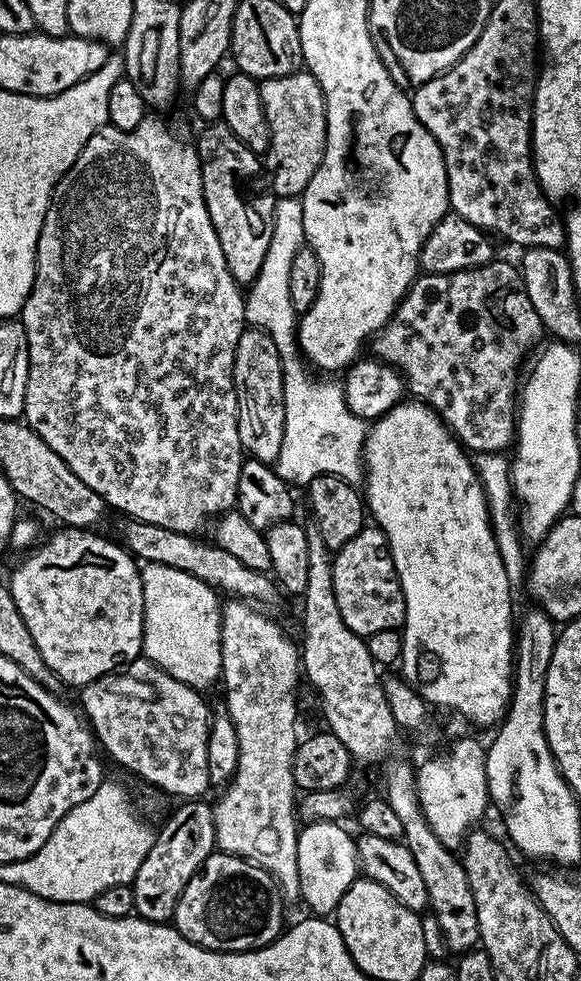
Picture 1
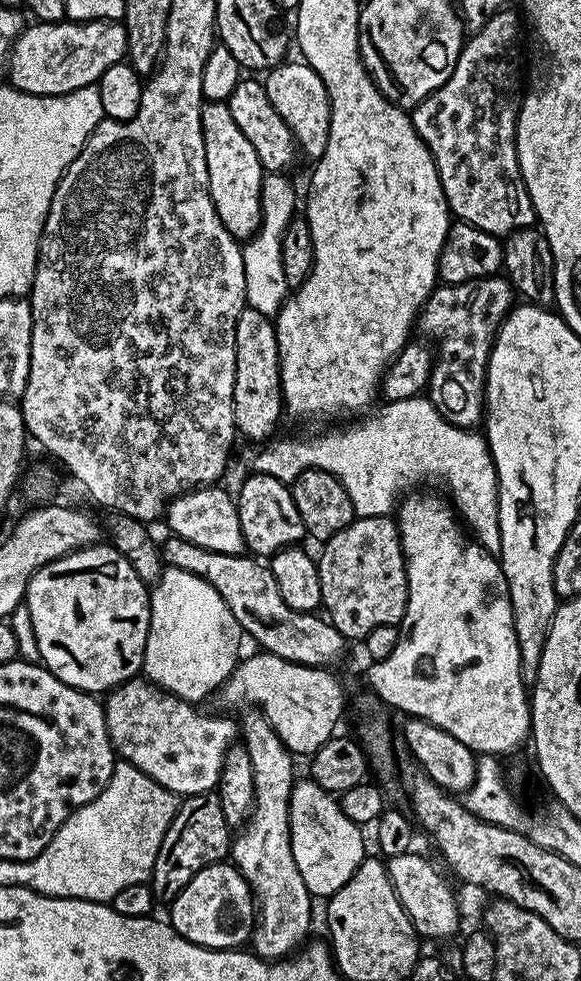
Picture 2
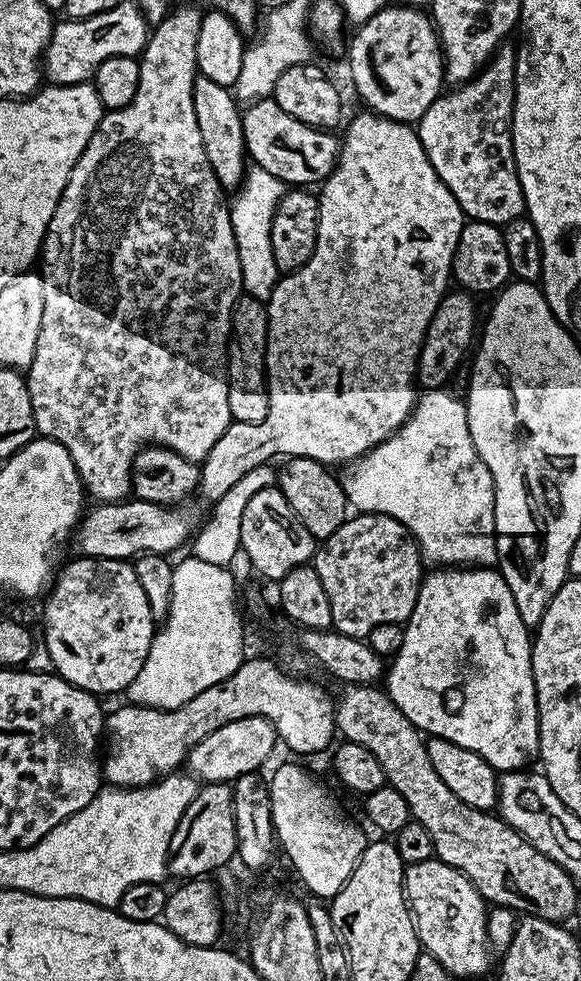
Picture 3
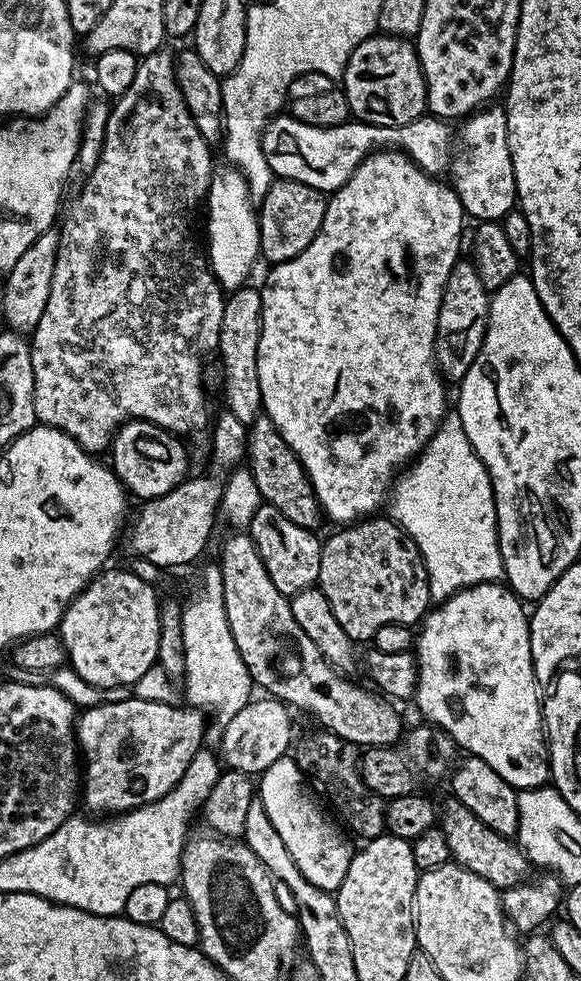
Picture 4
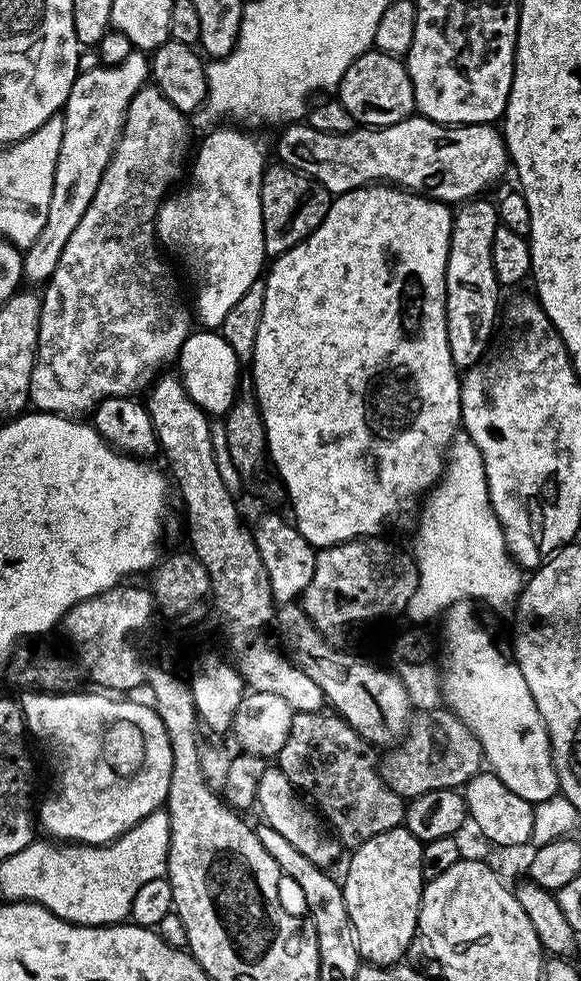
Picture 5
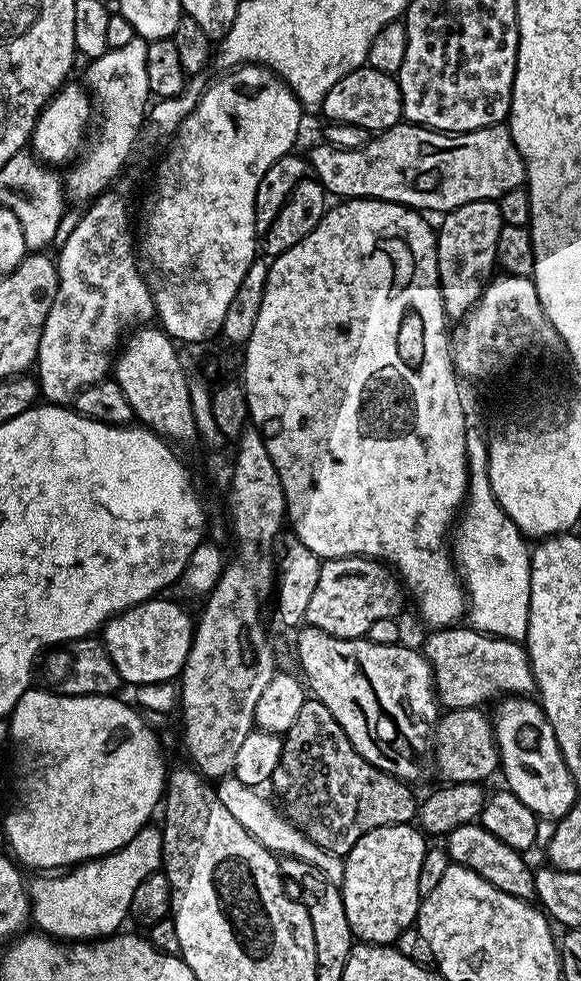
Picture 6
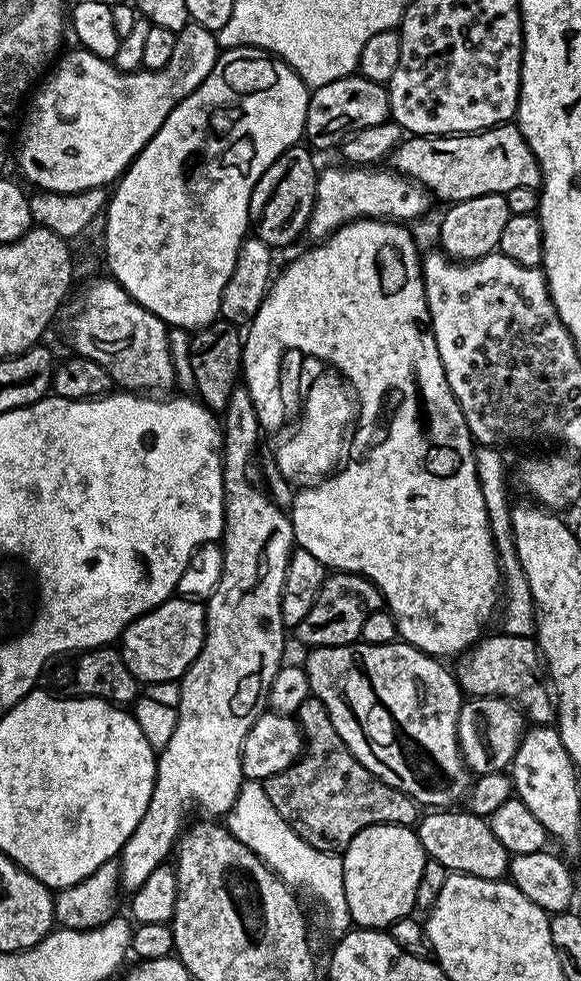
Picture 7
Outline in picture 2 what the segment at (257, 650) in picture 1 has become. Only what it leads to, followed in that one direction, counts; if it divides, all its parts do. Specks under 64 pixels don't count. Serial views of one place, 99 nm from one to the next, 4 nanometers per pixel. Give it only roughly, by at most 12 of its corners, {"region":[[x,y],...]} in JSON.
{"region":[[259,711],[242,720],[252,812],[230,860],[258,909],[250,948],[309,939],[314,897],[294,862],[293,753]]}

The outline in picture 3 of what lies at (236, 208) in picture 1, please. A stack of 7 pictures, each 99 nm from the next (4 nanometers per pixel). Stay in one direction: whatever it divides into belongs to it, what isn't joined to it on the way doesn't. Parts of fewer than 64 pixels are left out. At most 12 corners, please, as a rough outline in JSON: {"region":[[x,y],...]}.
{"region":[[197,75],[194,115],[221,189],[244,183],[242,108]]}

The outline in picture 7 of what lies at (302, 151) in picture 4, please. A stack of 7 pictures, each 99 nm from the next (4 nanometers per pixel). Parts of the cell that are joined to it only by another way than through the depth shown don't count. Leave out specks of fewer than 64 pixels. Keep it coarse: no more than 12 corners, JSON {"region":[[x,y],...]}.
{"region":[[512,122],[409,135],[390,164],[437,201],[544,183]]}

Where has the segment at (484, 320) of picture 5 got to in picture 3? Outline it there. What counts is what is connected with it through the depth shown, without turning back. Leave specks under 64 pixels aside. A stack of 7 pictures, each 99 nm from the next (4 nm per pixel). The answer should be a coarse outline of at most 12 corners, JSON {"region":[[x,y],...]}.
{"region":[[475,299],[440,301],[416,359],[421,389],[444,388],[478,332]]}

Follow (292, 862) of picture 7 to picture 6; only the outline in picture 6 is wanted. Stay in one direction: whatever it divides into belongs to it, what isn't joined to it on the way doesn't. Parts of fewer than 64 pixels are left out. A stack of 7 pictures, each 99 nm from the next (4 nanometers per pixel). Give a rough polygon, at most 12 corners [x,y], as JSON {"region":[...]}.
{"region":[[231,774],[222,806],[273,854],[343,885],[344,860],[314,846],[260,790]]}

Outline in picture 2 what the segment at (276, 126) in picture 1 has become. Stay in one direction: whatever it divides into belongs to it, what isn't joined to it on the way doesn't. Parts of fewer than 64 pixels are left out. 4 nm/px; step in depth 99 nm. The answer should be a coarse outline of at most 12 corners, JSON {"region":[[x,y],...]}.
{"region":[[309,64],[267,69],[270,106],[299,151],[322,158],[332,103]]}

